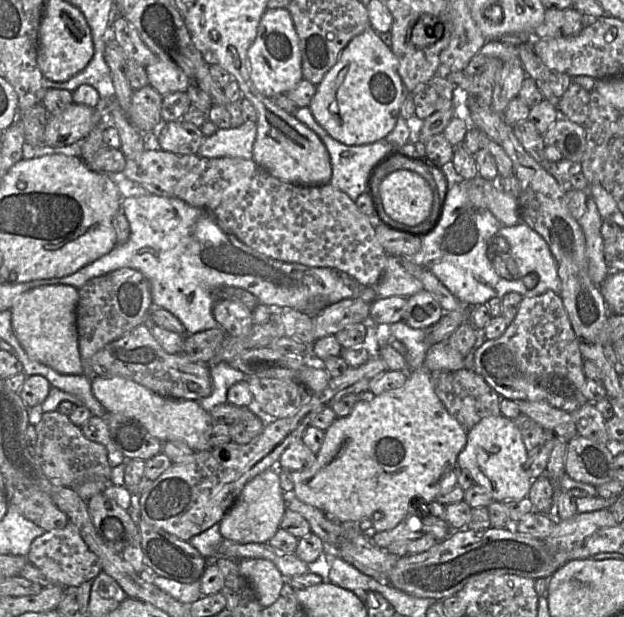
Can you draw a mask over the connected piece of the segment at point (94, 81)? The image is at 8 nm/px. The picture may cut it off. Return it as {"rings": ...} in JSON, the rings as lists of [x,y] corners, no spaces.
{"rings":[[[93,39],[93,44],[93,57],[82,71],[64,82],[52,82],[43,79],[45,88],[65,89],[72,93],[79,86],[87,84],[97,90],[100,99],[112,99],[115,96],[115,91],[112,76],[104,58],[105,43],[100,39]]]}

